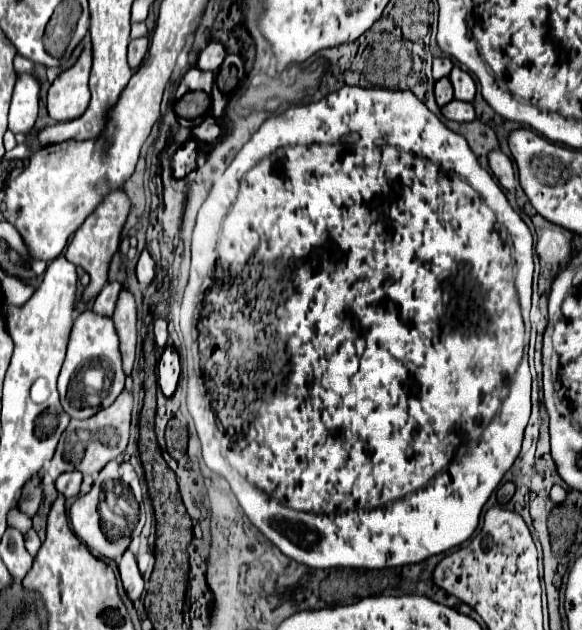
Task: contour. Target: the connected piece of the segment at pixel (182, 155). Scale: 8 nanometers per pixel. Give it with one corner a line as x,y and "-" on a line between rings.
190,139
186,141
176,153
174,153
174,161
172,161
172,169
174,169
174,177
186,177
192,169
196,169
196,155
198,155
198,141

